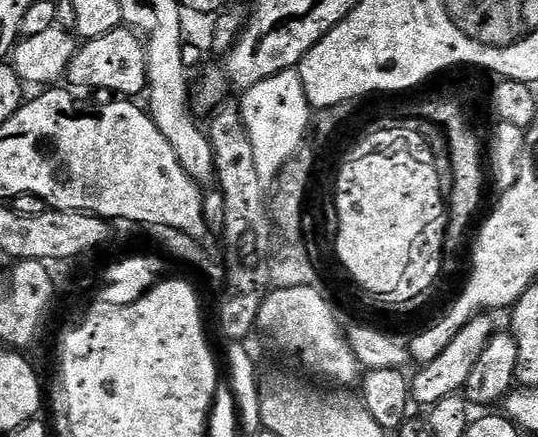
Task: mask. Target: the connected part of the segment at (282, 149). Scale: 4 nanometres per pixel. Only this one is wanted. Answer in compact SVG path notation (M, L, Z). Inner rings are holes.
M288 69L279 75L271 75L271 79L263 79L255 83L255 87L244 90L239 108L243 115L243 123L247 127L247 135L251 137L251 148L255 153L255 166L259 179L264 183L276 181L279 171L296 155L297 149L305 142L311 124L311 106L307 95L303 91L301 74L297 69Z

